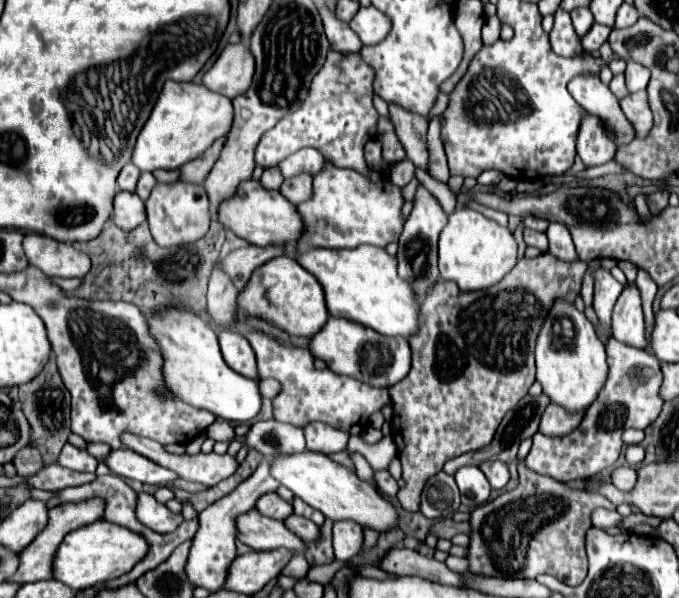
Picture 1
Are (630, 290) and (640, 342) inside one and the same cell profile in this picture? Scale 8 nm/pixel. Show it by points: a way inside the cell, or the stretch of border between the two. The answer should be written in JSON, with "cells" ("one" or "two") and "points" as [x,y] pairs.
{"cells":"one","points":[[632,327]]}

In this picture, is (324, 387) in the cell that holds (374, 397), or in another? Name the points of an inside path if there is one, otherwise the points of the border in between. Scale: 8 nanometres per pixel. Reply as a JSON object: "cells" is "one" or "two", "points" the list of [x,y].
{"cells":"one","points":[[339,396]]}

